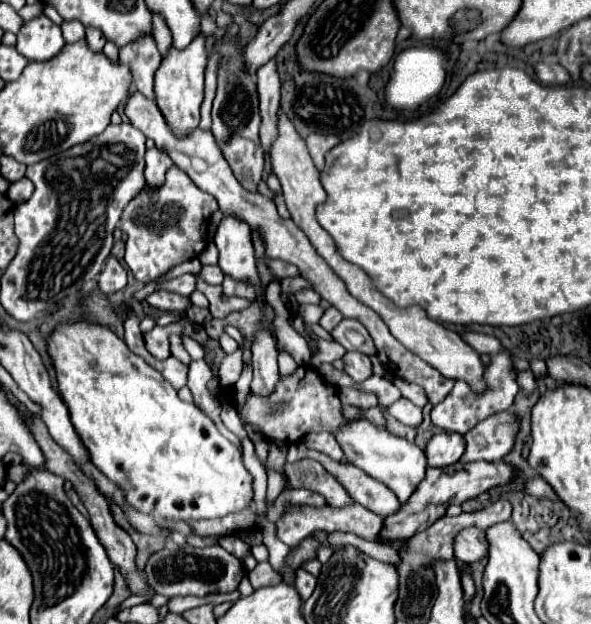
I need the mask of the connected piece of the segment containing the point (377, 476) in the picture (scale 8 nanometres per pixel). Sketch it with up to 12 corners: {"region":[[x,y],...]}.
{"region":[[366,418],[334,432],[348,464],[408,500],[426,474],[416,444]]}

